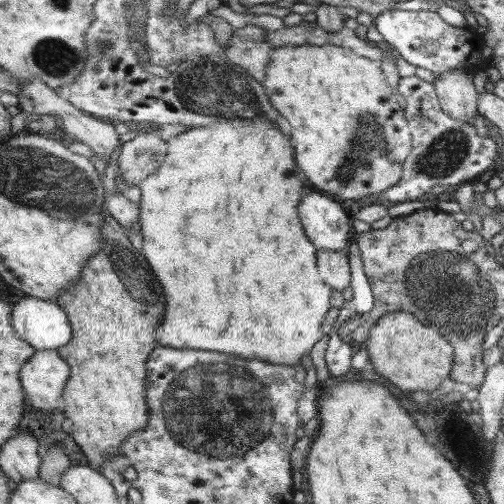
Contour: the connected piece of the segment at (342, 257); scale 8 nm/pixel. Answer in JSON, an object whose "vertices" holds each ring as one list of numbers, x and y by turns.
{"vertices":[[319,250,317,252,317,269,324,284,332,286,333,290,341,292,349,287,351,273,346,252]]}

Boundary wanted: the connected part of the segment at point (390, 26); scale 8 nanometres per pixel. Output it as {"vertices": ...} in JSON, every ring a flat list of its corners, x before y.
{"vertices":[[387,10,375,18,374,26,384,42,394,46,407,64,427,69,435,75,451,69,474,72,484,70,482,66,490,66,488,61,484,65,480,57,483,47,481,35,467,27,453,28,445,24,436,12]]}

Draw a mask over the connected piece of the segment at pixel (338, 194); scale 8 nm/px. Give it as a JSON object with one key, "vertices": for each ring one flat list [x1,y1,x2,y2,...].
{"vertices":[[301,45,301,46,282,46,271,49,269,51,269,63,265,68,265,78,263,78,263,88,267,92,267,98,271,100,273,108,287,120,291,132,289,138,293,142,293,148,297,148,297,166,301,168,301,172,305,174,305,178,311,182,311,186,315,186,317,191,325,192,325,195,333,196,333,198,341,203,355,205,356,200,369,196,369,194,379,194,387,188,392,187,399,181,403,174,403,166,405,157,409,154,412,147,411,126,405,122,403,118,403,110,399,108,395,94,391,92,391,88,387,86,379,66,376,61,368,58,357,56,356,53,349,48,343,48,339,45]]}

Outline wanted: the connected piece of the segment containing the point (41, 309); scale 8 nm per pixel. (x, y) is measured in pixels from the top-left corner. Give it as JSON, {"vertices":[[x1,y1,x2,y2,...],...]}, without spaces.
{"vertices":[[25,296,13,305,13,326,37,352,59,350,73,339,69,315,57,300]]}

